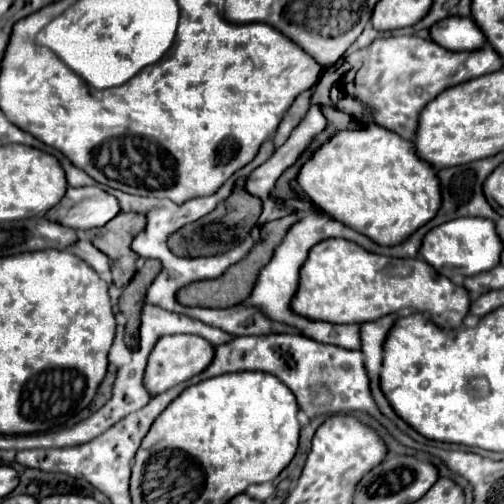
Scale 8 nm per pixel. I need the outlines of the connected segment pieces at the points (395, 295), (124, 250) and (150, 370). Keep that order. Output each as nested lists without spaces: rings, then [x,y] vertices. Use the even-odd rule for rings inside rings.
[[[330,238],[310,250],[300,272],[300,288],[292,300],[292,310],[310,320],[362,324],[398,312],[400,308],[416,308],[432,316],[440,328],[452,330],[462,326],[462,302],[466,316],[470,310],[466,288],[462,292],[462,286],[438,274],[422,258],[378,256],[350,240]]]
[[[120,212],[118,216],[114,216],[114,220],[110,220],[110,224],[106,224],[102,228],[92,228],[90,232],[86,232],[86,236],[90,238],[90,242],[98,250],[102,250],[114,262],[116,272],[120,272],[118,258],[122,254],[136,256],[132,252],[130,244],[134,240],[134,236],[138,236],[144,228],[146,228],[146,216],[144,214]]]
[[[196,334],[164,336],[162,340],[156,342],[156,346],[150,354],[144,384],[152,396],[158,396],[162,392],[166,392],[168,388],[200,374],[202,370],[206,370],[206,366],[210,366],[212,360],[214,360],[214,346],[208,340],[204,340],[202,336],[196,336]]]

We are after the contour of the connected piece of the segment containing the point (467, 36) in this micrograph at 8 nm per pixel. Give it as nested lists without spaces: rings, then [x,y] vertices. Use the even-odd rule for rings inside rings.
[[[450,16],[434,24],[434,28],[430,28],[430,38],[442,48],[454,52],[472,52],[486,44],[486,36],[478,32],[478,24],[474,24],[472,18],[458,16]]]

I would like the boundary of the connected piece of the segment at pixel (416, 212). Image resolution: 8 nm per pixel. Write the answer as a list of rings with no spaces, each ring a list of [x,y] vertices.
[[[378,124],[338,132],[302,166],[298,184],[310,196],[310,200],[334,220],[366,234],[382,246],[400,244],[422,224],[428,224],[442,206],[442,192],[436,170],[426,160],[416,156],[416,146],[412,140],[402,140],[396,132],[390,132]]]

